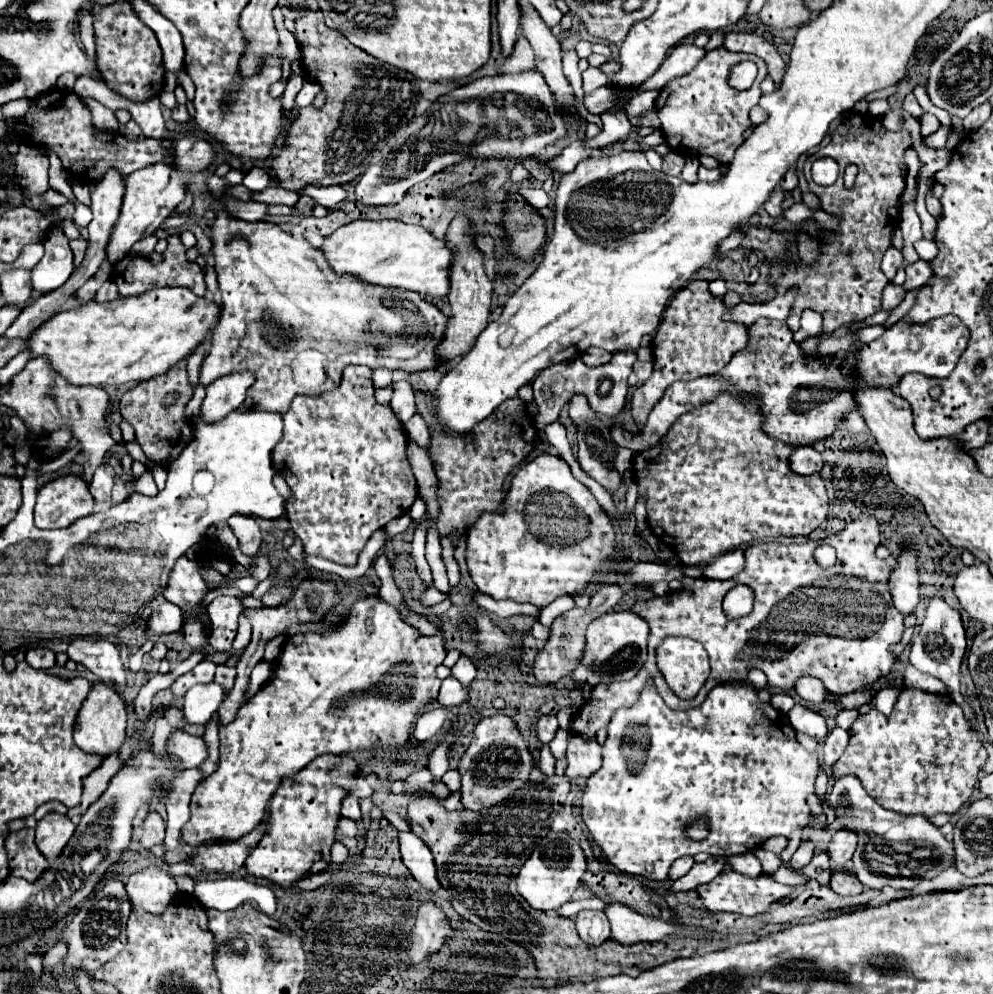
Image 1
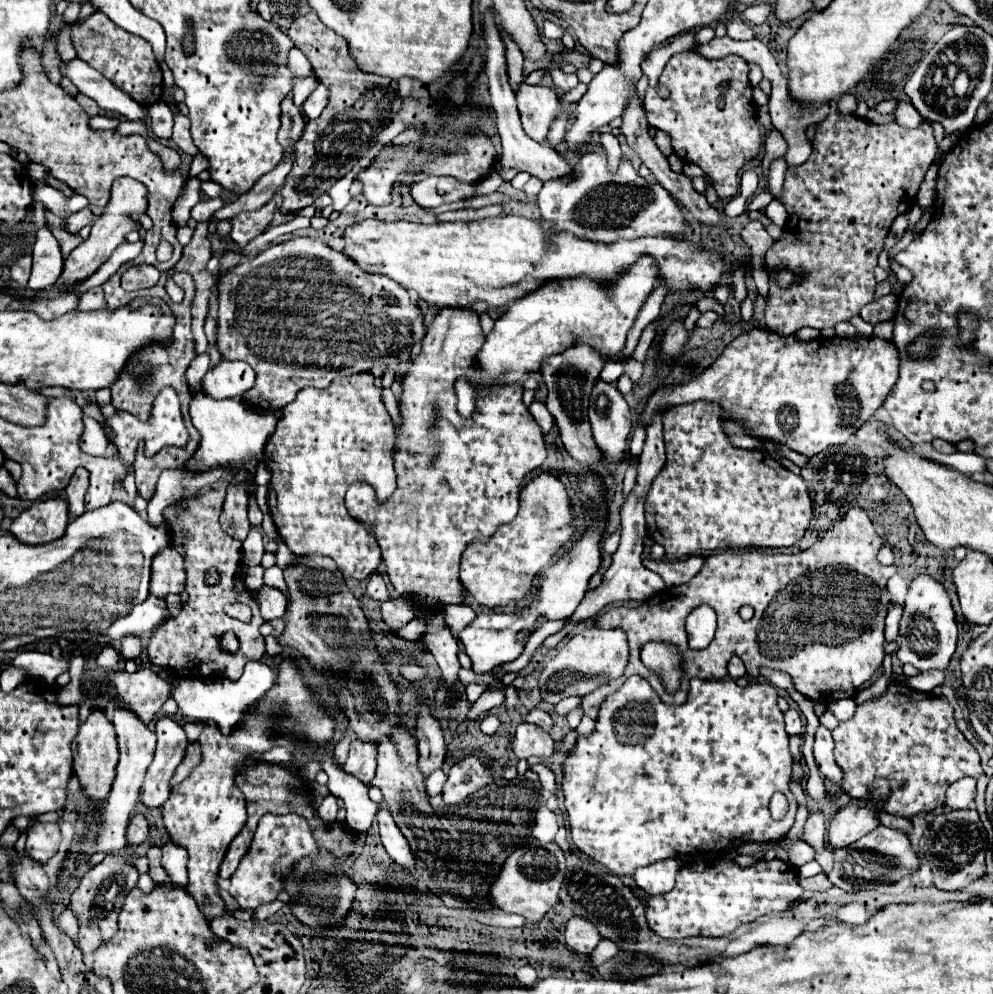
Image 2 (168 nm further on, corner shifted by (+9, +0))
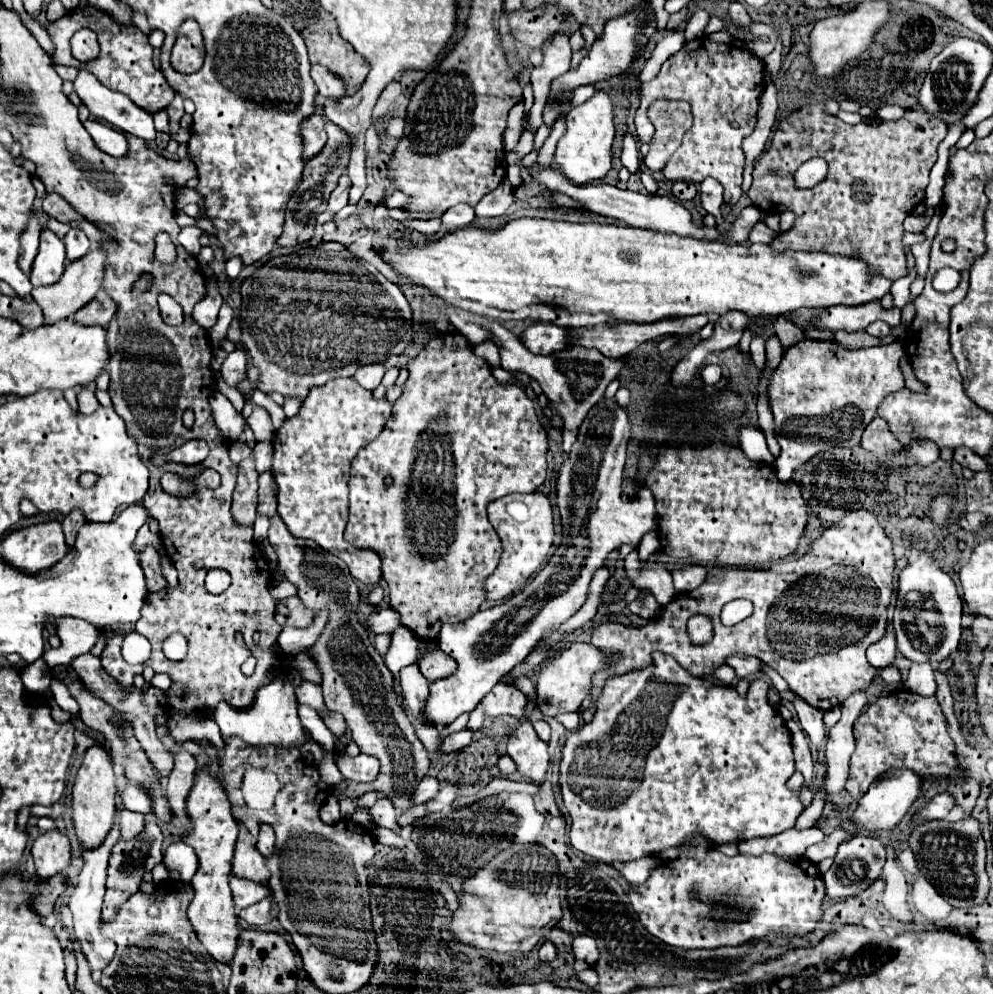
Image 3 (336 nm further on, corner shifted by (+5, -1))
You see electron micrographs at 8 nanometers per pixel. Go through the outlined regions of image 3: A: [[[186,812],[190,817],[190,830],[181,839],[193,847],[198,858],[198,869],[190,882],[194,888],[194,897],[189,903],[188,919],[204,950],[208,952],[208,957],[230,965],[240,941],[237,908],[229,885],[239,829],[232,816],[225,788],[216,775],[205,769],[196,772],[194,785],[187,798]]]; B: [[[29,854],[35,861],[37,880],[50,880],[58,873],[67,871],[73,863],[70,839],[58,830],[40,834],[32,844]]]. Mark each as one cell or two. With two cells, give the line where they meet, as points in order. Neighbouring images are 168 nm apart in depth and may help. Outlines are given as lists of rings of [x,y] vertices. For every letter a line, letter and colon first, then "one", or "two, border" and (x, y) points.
A: one
B: one

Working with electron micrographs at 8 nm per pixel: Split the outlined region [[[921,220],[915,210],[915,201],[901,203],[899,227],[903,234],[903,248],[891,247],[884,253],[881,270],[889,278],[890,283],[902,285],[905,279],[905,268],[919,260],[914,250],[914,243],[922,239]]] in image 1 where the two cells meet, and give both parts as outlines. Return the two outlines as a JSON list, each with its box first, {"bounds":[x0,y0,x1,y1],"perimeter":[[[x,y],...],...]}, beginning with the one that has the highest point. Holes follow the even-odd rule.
[{"bounds":[890,201,922,285],"perimeter":[[[915,201],[911,203],[901,203],[899,227],[903,234],[903,248],[900,253],[903,262],[896,271],[894,279],[890,282],[895,285],[902,285],[905,279],[905,268],[919,260],[919,255],[914,250],[914,243],[922,239],[921,220],[915,210]]]},{"bounds":[881,247,903,282],"perimeter":[[[891,247],[888,251],[884,253],[881,261],[881,270],[884,275],[889,278],[891,282],[894,279],[894,275],[898,268],[900,268],[903,262],[902,253],[897,248]]]}]

